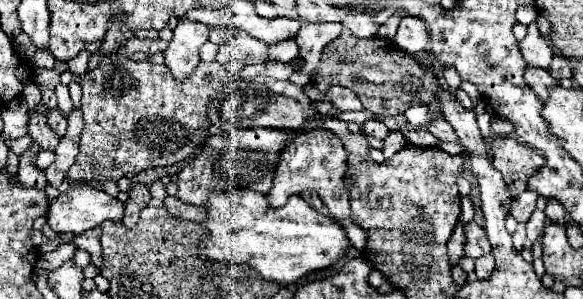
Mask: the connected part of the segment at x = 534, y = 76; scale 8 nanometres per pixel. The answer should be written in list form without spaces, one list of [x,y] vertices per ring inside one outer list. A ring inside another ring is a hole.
[[[530,63],[526,65],[524,81],[526,81],[526,85],[536,93],[536,97],[540,97],[542,101],[548,99],[548,87],[558,83],[558,79],[554,79],[546,69],[536,67],[536,65],[530,65]]]

